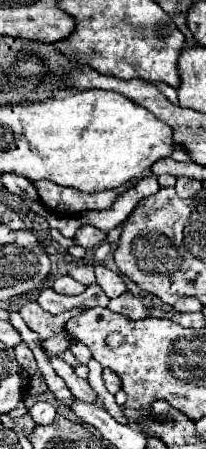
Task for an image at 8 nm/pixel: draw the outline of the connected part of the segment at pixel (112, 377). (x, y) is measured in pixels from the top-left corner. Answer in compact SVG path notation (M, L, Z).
M104 368L102 376L107 390L115 395L121 389L120 378L116 373L107 368Z

